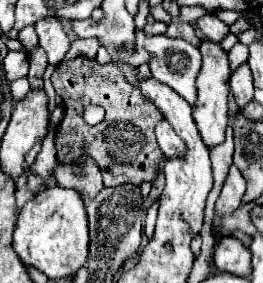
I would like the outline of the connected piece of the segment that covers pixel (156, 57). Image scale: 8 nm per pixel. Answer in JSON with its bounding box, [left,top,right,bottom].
[120,31,200,107]

